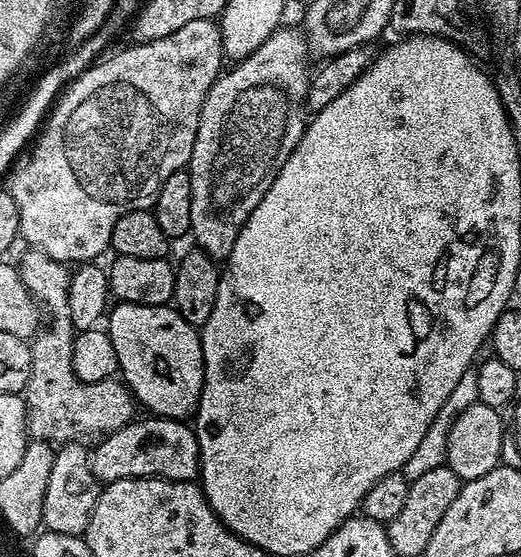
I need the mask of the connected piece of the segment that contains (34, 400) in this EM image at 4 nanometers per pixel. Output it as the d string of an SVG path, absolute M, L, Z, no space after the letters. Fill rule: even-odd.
M28 248L26 250L27 254L24 255L20 261L17 261L17 268L21 279L25 283L28 293L31 294L32 298L41 306L43 304L42 312L45 314L47 312L47 326L45 324L30 338L29 344L31 347L31 370L29 371L29 383L25 390L25 400L27 403L27 431L28 434L36 441L49 441L54 443L56 446L62 447L64 445L69 445L72 443L83 443L88 439L86 437L95 437L94 439L102 438L108 433L117 431L121 427L125 427L129 422L136 420L137 412L137 402L134 397L131 395L131 390L123 384L122 380L112 379L109 381L102 381L101 383L81 383L81 379L77 379L77 375L73 371L73 339L75 338L76 330L71 328L71 320L69 319L69 283L71 282L71 273L69 272L68 266L62 261L53 259L49 255L45 255L39 249Z

